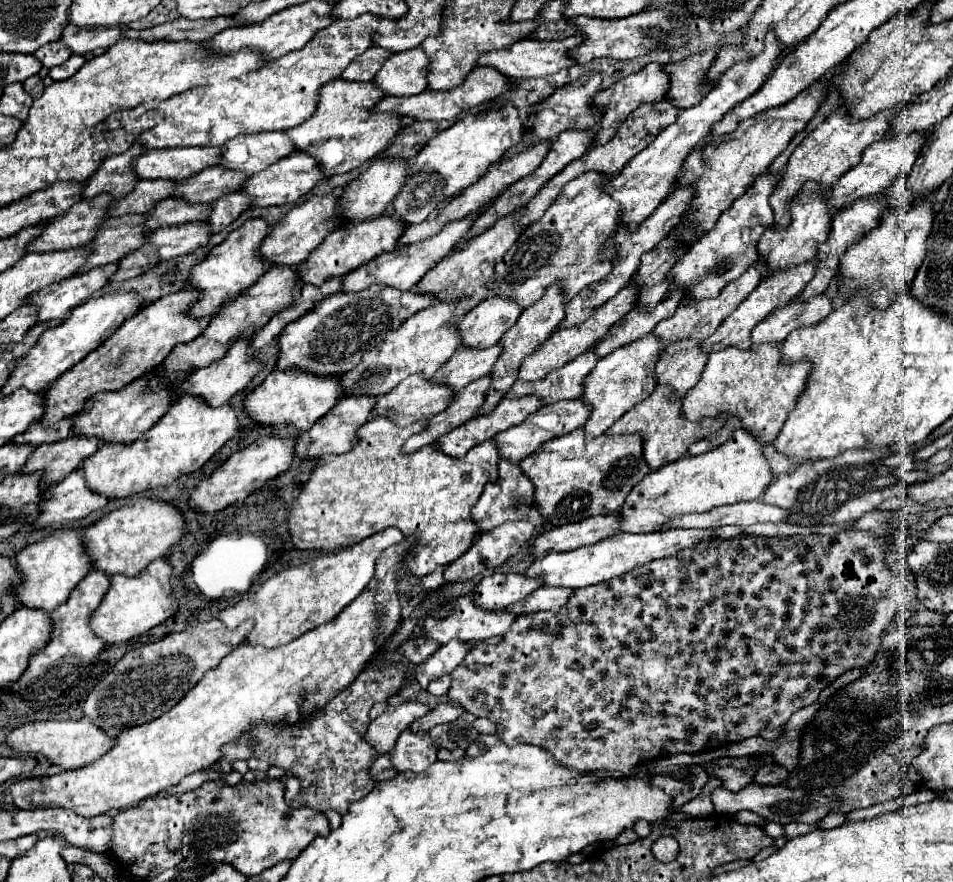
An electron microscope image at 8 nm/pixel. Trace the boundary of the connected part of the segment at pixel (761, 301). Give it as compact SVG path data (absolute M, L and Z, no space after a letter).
M815 260L811 262L805 262L793 270L781 270L777 274L773 274L773 278L769 280L763 280L741 304L739 308L717 328L717 332L713 336L709 336L707 340L701 342L701 352L705 354L711 354L711 352L717 352L721 348L729 348L729 346L735 346L739 350L749 350L751 348L751 330L761 322L765 320L769 314L773 314L775 310L783 308L785 304L789 304L789 300L793 300L797 294L801 294L801 290L805 288L805 284L815 276Z

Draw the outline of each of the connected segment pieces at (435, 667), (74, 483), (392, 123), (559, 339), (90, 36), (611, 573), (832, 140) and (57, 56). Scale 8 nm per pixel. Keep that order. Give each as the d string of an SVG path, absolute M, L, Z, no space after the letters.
M453 638L451 642L447 642L445 646L439 648L437 654L433 654L429 660L425 660L425 664L417 666L417 682L421 688L427 688L427 684L431 680L437 680L445 674L451 674L467 656L469 646L467 642Z
M81 468L71 472L63 482L47 488L47 496L43 494L39 504L39 518L33 524L35 530L49 528L61 522L73 522L87 518L91 512L103 508L109 500L105 496L97 496L89 492L83 482Z
M343 78L331 80L321 88L321 100L317 112L303 124L293 128L293 142L297 150L309 152L321 162L325 176L345 174L359 168L363 162L381 156L401 132L401 114L383 112L373 114L373 106L385 96L373 82L349 82Z
M625 286L625 288L621 288L619 294L613 296L607 304L603 304L601 308L597 308L589 320L585 320L585 322L581 322L579 326L573 326L573 328L557 330L549 340L545 340L545 344L543 344L541 348L537 348L537 352L533 352L533 356L529 356L529 358L525 358L525 360L521 362L519 378L525 380L525 382L543 380L551 370L557 370L557 368L565 366L567 362L571 362L575 356L587 352L591 346L595 346L595 344L609 332L609 328L611 328L615 322L619 322L629 310L635 308L637 292L639 292L639 288L635 288L635 286Z
M69 24L63 32L63 40L65 44L75 52L75 54L87 54L93 52L97 48L107 50L109 46L113 46L117 40L121 38L121 28L113 26L113 28L81 28L81 26L73 26Z
M671 528L663 532L651 532L651 534L615 534L591 546L581 546L569 552L549 552L547 556L531 562L525 574L543 578L545 586L585 588L585 586L593 586L593 584L601 584L611 578L617 578L651 560L675 556L683 548L697 546L699 542L709 542L713 538L715 538L715 530L683 530L683 528Z
M895 106L891 110L879 112L873 118L857 122L857 124L849 122L847 112L841 108L839 112L833 112L823 124L819 124L813 132L809 132L805 136L805 140L791 154L791 158L789 158L789 162L785 166L785 172L781 176L781 182L775 186L775 190L773 190L771 198L769 198L769 204L771 204L773 214L775 214L775 220L773 220L771 228L777 226L781 230L781 228L787 228L791 224L791 220L789 220L791 218L789 216L789 204L801 192L805 182L815 180L815 182L821 184L821 192L825 192L841 178L841 174L845 174L849 168L857 166L861 152L867 146L871 146L873 142L883 140L883 136L889 130L889 120L891 120L893 112L897 112L897 108L903 108L903 106Z
M57 40L57 42L51 42L51 44L45 44L41 46L35 56L43 62L43 66L47 68L53 68L53 66L61 66L73 52L63 44L63 40Z

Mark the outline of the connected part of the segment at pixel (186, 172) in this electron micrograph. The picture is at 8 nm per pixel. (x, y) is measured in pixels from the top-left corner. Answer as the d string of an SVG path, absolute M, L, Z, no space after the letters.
M165 148L151 150L137 158L135 172L141 178L155 180L183 180L189 178L209 166L217 166L221 162L221 148Z

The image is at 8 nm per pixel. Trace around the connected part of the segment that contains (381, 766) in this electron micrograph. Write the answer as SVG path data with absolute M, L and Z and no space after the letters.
M385 754L383 758L379 756L379 760L373 762L373 768L371 768L371 778L375 782L381 782L381 780L389 780L397 774L397 770L391 766L391 754Z

